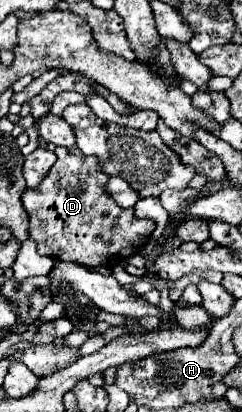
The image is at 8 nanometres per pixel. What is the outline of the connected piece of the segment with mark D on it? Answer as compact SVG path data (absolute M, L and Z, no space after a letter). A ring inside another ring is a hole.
M57 147L55 153L57 153L57 161L49 169L47 177L35 189L27 189L23 193L23 207L31 219L29 233L37 243L37 253L55 257L57 261L79 261L81 265L87 267L101 267L101 265L109 267L113 265L111 257L125 259L141 253L151 233L155 231L155 223L149 219L135 217L133 209L111 205L111 197L107 197L107 189L105 189L109 175L103 173L103 169L99 169L99 157L95 155L85 157L83 153L79 153L77 147L71 149Z

